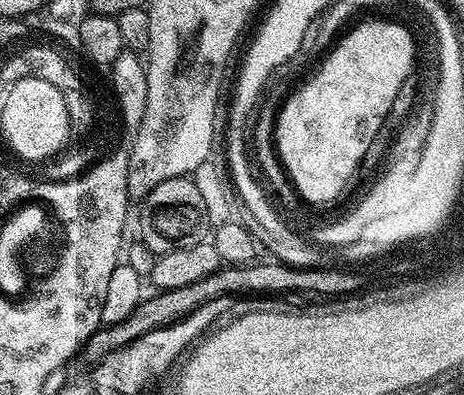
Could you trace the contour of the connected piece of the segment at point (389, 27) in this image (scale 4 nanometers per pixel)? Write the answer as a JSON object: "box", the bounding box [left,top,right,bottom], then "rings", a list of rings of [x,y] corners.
{"box":[276,20,414,204],"rings":[[[366,20],[344,36],[325,53],[326,61],[319,66],[318,73],[287,98],[286,105],[276,116],[277,157],[293,191],[310,204],[326,204],[345,190],[358,163],[369,154],[386,115],[393,110],[414,68],[414,36],[402,24],[393,24],[390,20]]]}

